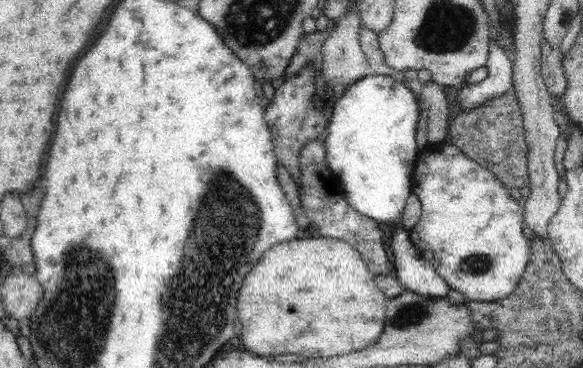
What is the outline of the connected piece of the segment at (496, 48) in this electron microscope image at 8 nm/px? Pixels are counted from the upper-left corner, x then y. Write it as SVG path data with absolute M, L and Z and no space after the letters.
M489 38L488 55L483 65L486 77L476 85L462 88L457 100L462 110L471 110L491 97L510 91L513 87L513 60L496 40Z

